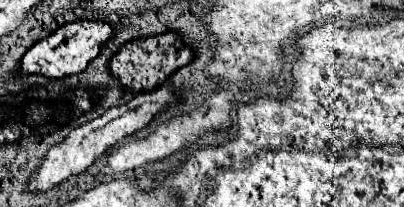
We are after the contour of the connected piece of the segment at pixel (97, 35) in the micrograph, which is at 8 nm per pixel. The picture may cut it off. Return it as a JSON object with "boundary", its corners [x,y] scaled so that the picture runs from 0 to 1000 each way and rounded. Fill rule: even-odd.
{"boundary":[[[200,92],[186,111],[166,111],[166,121],[146,130],[141,150],[131,150],[116,188],[87,208],[52,285],[52,333],[62,362],[106,353],[116,372],[161,372],[161,362],[200,353],[250,256],[250,237],[265,217],[265,198],[280,179],[285,179],[285,130],[260,101]]]}

